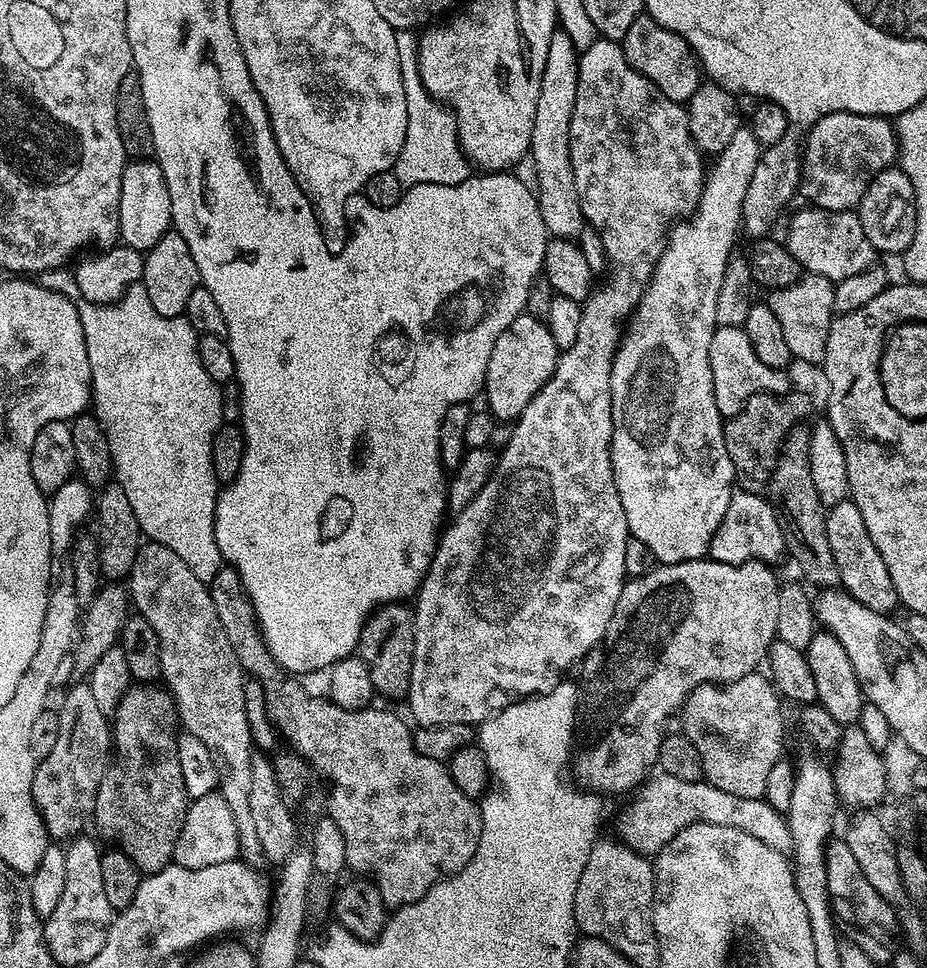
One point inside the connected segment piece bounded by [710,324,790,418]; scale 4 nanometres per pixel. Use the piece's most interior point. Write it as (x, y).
(737, 373)

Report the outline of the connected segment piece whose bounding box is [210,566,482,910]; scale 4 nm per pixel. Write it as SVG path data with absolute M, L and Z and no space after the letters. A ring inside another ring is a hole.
M221 567L210 582L210 591L214 610L218 610L218 622L222 622L222 630L226 630L226 638L230 638L230 646L241 668L264 687L264 708L269 718L276 723L277 730L288 739L287 747L307 760L308 765L319 775L321 772L332 787L328 792L326 812L334 818L334 822L338 822L338 830L342 830L342 838L346 842L347 867L357 868L360 871L357 873L367 874L378 886L385 905L392 910L418 902L434 885L460 872L466 862L470 862L478 846L482 830L480 809L473 797L458 790L454 778L441 761L426 758L426 754L418 752L412 741L413 729L408 728L409 721L377 706L351 712L323 695L311 696L296 681L299 679L293 678L277 664L264 643L252 599L235 568Z

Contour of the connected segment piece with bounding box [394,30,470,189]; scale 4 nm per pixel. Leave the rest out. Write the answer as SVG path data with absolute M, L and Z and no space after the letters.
M397 31L398 54L402 70L402 86L406 90L406 142L396 159L395 174L405 189L416 184L450 186L468 179L470 161L460 149L456 118L451 108L436 100L422 84L416 57L417 37L411 31Z

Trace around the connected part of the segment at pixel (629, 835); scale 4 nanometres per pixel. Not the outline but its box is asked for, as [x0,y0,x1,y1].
[619,775,792,854]

